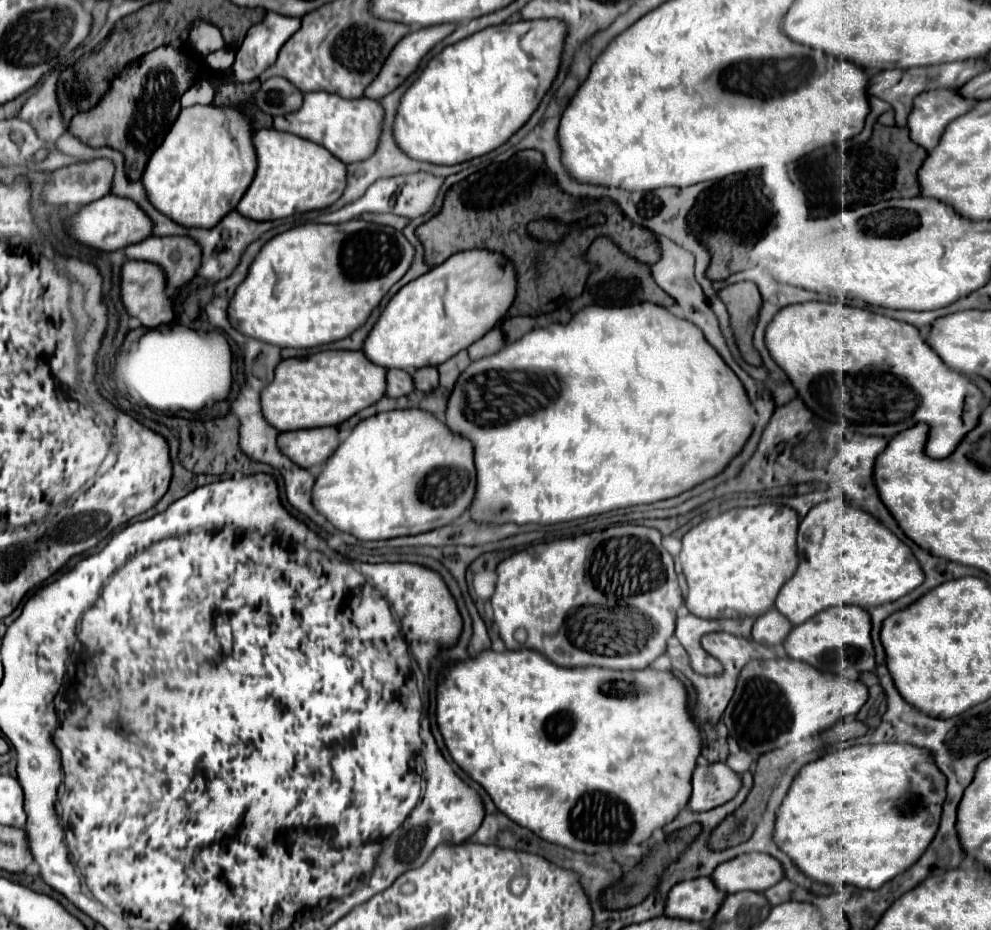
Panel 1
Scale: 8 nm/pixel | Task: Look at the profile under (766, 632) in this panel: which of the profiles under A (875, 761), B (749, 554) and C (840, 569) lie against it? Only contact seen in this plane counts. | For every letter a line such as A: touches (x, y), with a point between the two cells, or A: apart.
A: apart
B: touches (763, 613)
C: touches (784, 615)

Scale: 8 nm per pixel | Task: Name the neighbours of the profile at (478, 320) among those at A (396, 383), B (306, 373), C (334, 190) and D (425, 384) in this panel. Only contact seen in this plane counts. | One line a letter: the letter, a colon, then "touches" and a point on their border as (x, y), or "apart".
A: touches (399, 369)
B: touches (370, 361)
C: apart
D: touches (424, 367)

